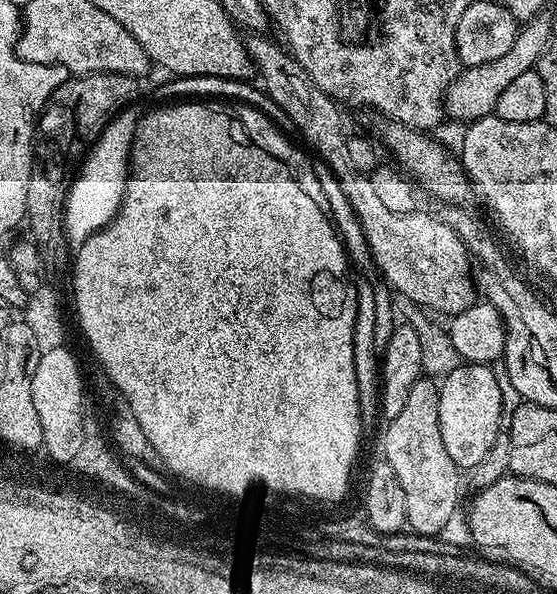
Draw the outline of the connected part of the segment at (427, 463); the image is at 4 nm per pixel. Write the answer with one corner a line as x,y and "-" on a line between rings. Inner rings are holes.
421,376
417,384
409,392
409,400
401,413
386,423
387,431
383,434
382,457
397,472
397,480
401,480
401,489
405,492
405,512
415,524
416,535
439,534
451,522
455,509
459,506
459,477
461,471
453,464
449,452
445,452
445,440
441,440
441,424
439,423
439,387
436,379

